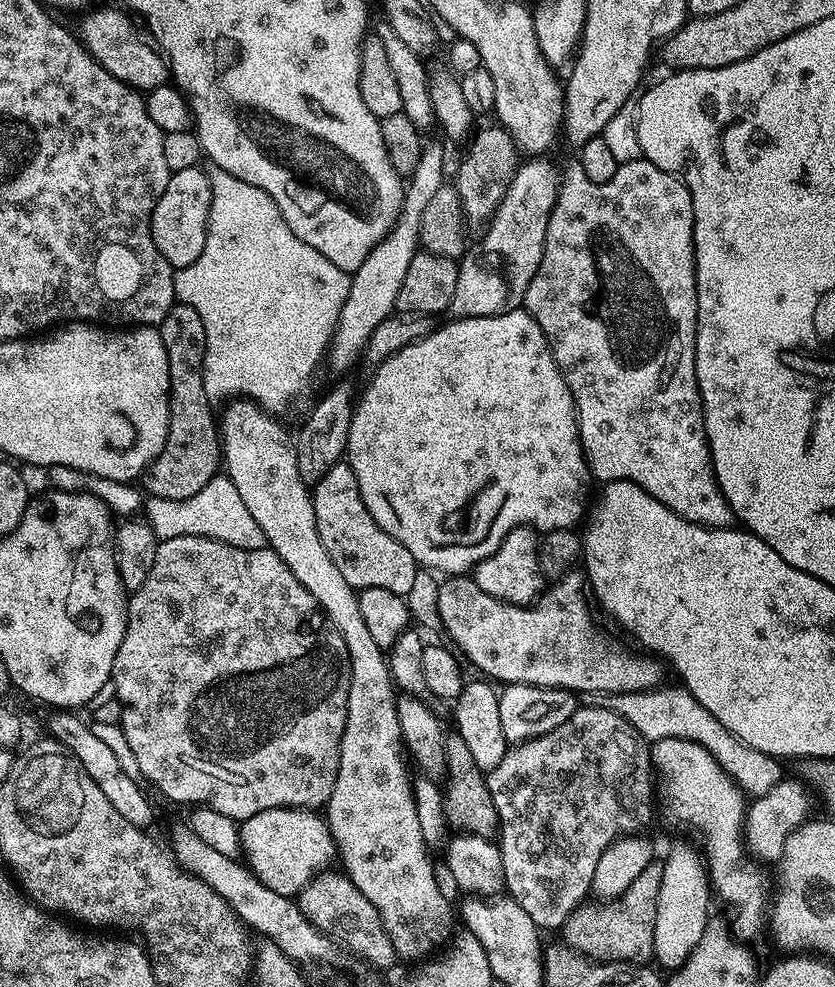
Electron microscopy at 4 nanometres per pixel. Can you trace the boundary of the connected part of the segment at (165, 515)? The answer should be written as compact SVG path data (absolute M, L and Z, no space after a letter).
M220 478L206 482L206 486L202 486L202 490L194 494L194 498L171 500L148 496L142 512L157 541L179 536L205 536L218 542L226 542L230 546L238 546L242 550L258 550L266 544L258 522L250 518L250 510L246 510L246 506L240 501L238 490L234 490Z

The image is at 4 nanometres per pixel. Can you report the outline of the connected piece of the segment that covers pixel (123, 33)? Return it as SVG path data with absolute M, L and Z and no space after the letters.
M119 7L96 8L80 20L78 39L84 49L104 67L110 75L118 78L133 90L147 94L158 86L169 83L170 73L165 57L143 35L136 33L133 17Z

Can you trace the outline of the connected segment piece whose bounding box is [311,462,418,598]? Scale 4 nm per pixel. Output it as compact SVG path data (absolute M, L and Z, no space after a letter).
M347 462L330 466L330 470L326 470L324 477L311 489L311 494L322 546L326 546L326 554L334 558L334 566L338 566L342 578L357 590L382 586L382 590L411 597L418 571L416 559L406 546L402 546L402 542L386 534L386 530L374 522L370 510L366 510L366 502L362 502L358 478L354 478L351 466Z

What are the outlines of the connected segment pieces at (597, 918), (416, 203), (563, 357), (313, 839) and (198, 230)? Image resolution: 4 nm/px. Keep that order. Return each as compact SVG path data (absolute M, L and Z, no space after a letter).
M650 863L642 874L638 874L638 878L634 878L634 882L630 882L630 890L626 890L619 900L610 900L599 906L588 902L576 908L564 923L563 939L593 960L622 960L625 964L647 965L653 959L654 914L658 910L658 890L662 887L663 869L663 863Z
M429 139L422 150L422 156L418 158L418 167L414 169L414 174L407 177L402 206L396 224L378 242L378 246L374 246L374 250L370 250L370 254L366 254L366 262L362 262L362 266L358 266L358 270L351 273L350 294L346 294L346 302L342 306L342 314L336 323L336 334L331 342L330 360L332 356L334 367L348 367L359 352L361 355L365 351L370 334L374 334L374 330L378 330L378 326L382 326L382 322L387 316L396 312L398 290L402 290L402 282L406 278L406 269L410 266L410 262L415 258L418 251L418 241L422 230L422 214L432 200L433 195L445 182L444 148L438 141Z
M641 158L620 165L616 176L610 178L610 182L599 184L598 182L590 182L590 178L586 178L586 174L582 170L580 163L572 162L572 165L568 168L568 176L566 172L566 175L561 179L560 193L556 199L554 210L550 214L550 222L546 226L546 242L544 243L542 262L538 266L538 274L534 274L534 278L530 278L530 286L524 295L522 308L523 311L530 313L534 318L534 322L538 322L538 326L542 326L542 334L546 334L548 345L552 347L552 353L556 359L556 365L560 367L560 373L564 375L566 386L574 398L574 402L576 403L576 421L580 427L580 445L584 448L584 456L588 460L588 471L592 473L593 477L600 482L629 480L638 486L642 486L642 490L646 490L646 494L658 498L658 502L662 502L662 506L674 510L674 514L678 514L690 522L702 524L706 528L727 528L734 520L732 507L726 502L726 498L718 486L716 475L712 469L712 452L708 449L708 439L704 433L704 411L702 410L702 398L700 397L698 378L696 377L696 247L692 241L693 230L694 210L692 209L692 195L690 194L690 190L685 186L683 179L677 173L662 170L658 166L654 166L649 160Z
M275 808L254 814L240 824L240 843L256 877L274 894L289 898L299 897L307 884L333 867L332 859L338 856L327 819L319 811L307 808Z
M197 166L173 172L172 177L166 182L166 190L162 190L162 198L152 211L152 237L154 246L158 246L158 254L170 262L174 270L179 270L190 266L202 254L206 246L206 234L208 233L208 215L212 205L212 178L207 171L203 172L203 167Z

